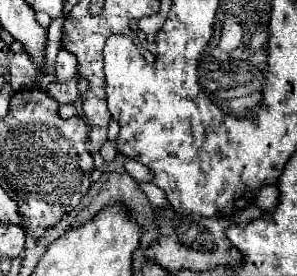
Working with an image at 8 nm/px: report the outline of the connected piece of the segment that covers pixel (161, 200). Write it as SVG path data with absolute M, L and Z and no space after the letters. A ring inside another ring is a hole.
M138 183L138 185L140 185L140 189L148 195L150 203L152 203L154 207L158 207L158 209L170 207L170 201L166 199L166 193L164 193L158 185L144 185L144 183Z

